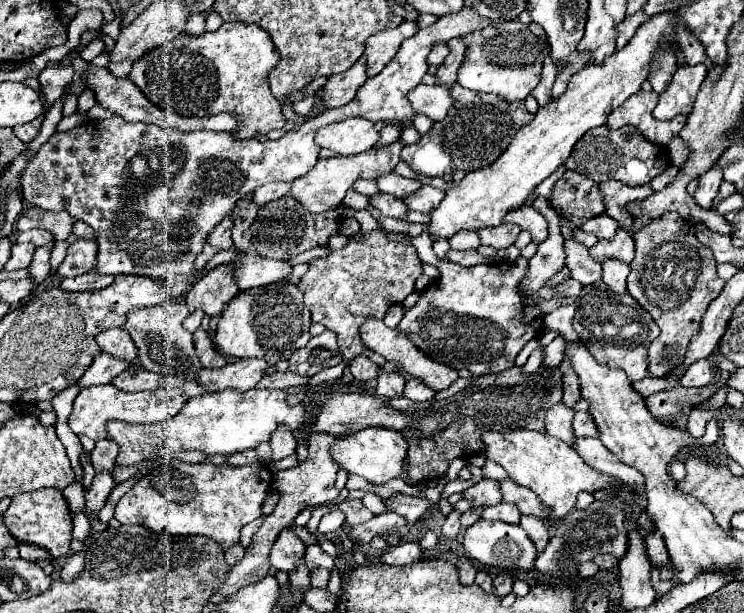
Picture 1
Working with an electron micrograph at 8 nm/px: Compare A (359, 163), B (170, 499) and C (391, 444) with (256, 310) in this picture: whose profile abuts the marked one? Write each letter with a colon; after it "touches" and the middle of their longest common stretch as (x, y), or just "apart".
A: apart
B: apart
C: apart

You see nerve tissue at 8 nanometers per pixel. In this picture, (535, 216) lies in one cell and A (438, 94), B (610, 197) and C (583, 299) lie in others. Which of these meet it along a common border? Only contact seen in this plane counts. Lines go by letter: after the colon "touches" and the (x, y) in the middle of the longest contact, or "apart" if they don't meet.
A: apart
B: apart
C: apart

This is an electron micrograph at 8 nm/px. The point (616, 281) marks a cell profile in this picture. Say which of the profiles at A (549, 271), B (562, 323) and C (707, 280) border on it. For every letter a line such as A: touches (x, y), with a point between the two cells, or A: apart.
A: apart
B: apart
C: touches (628, 276)

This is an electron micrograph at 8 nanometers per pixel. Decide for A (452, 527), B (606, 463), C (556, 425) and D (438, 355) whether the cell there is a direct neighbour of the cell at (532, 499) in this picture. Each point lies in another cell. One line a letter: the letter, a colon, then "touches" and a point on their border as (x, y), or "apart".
A: apart
B: apart
C: apart
D: apart

